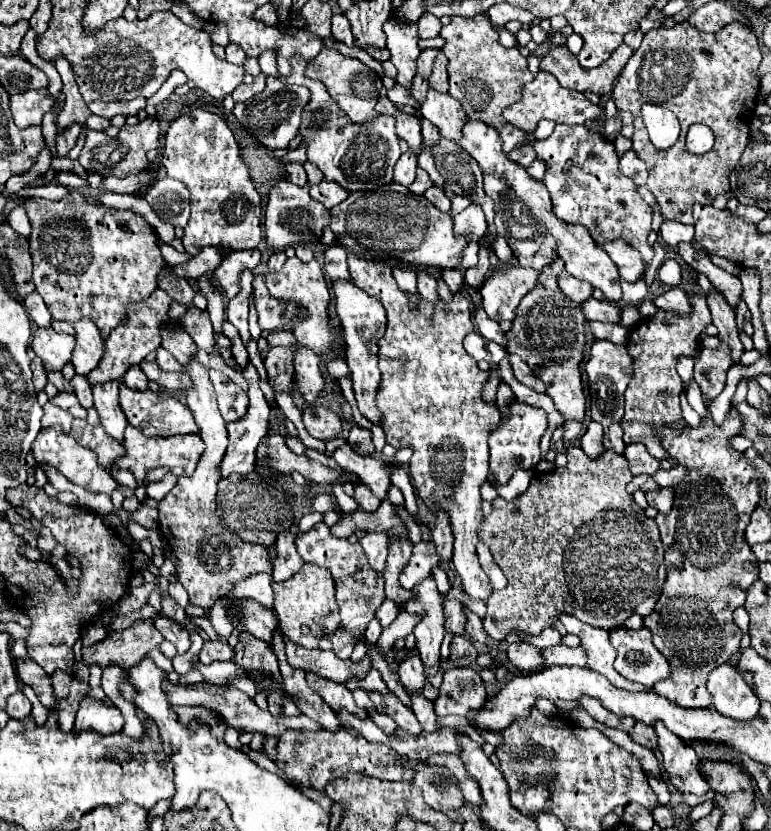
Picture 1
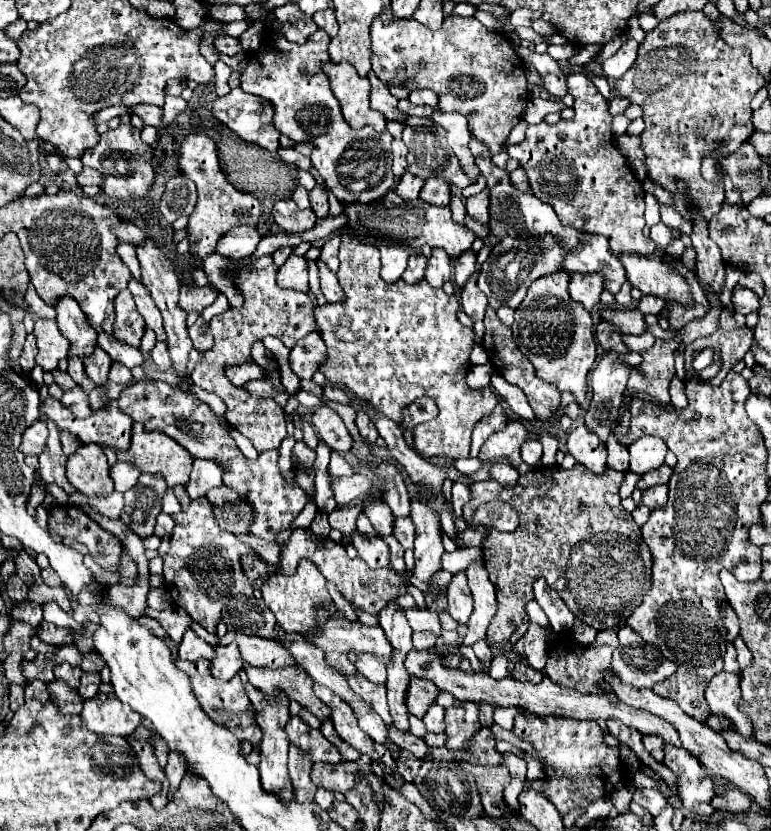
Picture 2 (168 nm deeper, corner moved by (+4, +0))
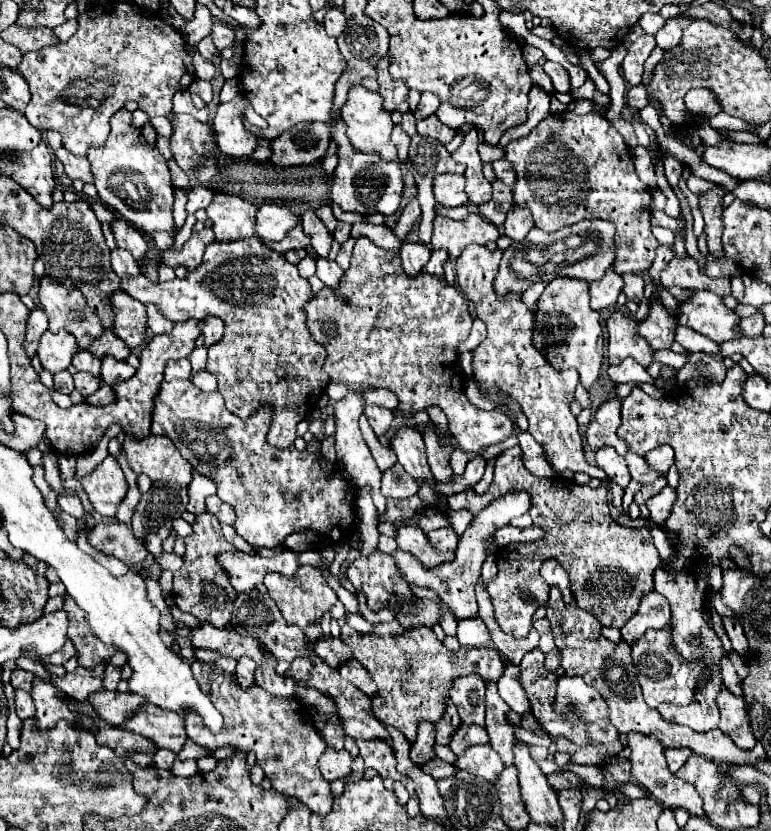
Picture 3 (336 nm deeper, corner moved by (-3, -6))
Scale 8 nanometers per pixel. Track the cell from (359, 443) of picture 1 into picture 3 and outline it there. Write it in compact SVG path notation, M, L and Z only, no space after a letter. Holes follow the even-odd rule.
M367 405L365 407L365 415L367 415L369 425L373 427L377 437L383 437L387 433L391 421L393 421L393 411L385 409L385 407L371 407L371 405Z

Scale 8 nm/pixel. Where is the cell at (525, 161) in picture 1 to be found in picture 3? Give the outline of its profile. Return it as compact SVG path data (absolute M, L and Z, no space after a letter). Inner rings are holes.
M495 161L493 163L493 171L495 171L495 175L497 175L497 179L499 181L503 181L505 185L515 185L515 181L517 181L517 177L515 177L515 167L511 165L511 163L507 163L507 161Z

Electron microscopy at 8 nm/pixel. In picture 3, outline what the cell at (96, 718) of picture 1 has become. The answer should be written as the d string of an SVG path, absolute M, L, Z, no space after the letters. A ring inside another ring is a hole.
M147 703L117 727L143 735L157 747L169 749L173 753L179 753L187 739L185 721L181 717L175 717L175 713L167 713L165 709L155 709L155 705Z

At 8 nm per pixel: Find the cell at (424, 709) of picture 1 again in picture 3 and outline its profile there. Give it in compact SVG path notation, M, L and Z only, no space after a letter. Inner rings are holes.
M461 723L461 725L451 733L449 749L451 749L455 755L459 755L459 753L463 753L463 745L483 743L483 741L489 741L485 727L481 727L481 725L467 725L467 723Z

